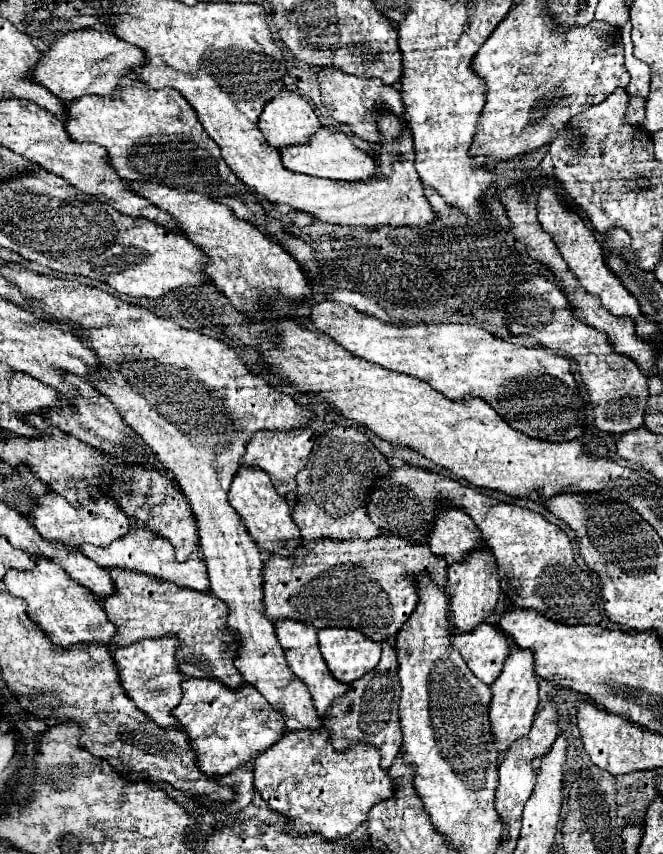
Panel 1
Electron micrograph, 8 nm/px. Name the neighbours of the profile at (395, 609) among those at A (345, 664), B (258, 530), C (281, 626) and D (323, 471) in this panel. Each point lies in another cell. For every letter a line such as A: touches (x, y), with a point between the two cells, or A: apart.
A: touches (353, 629)
B: touches (281, 555)
C: touches (297, 621)
D: touches (345, 540)

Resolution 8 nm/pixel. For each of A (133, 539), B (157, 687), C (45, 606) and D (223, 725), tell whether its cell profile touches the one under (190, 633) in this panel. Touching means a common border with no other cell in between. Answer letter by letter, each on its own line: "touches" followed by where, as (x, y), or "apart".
A: touches (160, 578)
B: touches (153, 638)
C: touches (109, 621)
D: touches (215, 678)

